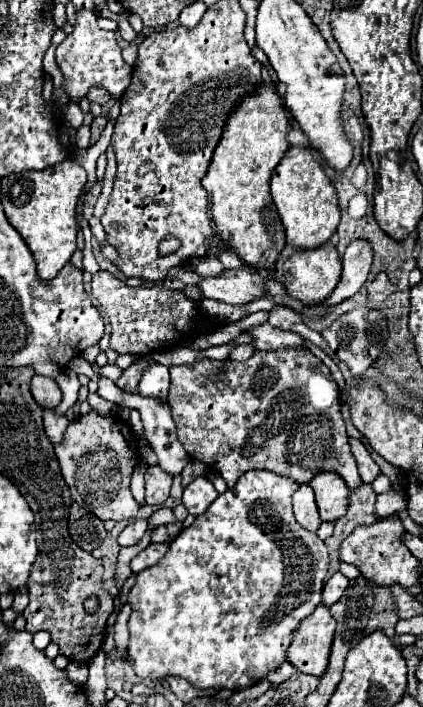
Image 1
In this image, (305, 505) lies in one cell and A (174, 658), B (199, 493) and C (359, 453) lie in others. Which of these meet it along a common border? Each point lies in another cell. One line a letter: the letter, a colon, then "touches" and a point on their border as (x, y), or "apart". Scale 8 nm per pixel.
A: touches (294, 515)
B: apart
C: apart

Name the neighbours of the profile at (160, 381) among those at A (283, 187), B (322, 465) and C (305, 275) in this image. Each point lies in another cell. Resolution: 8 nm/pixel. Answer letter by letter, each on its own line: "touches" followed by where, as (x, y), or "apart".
A: apart
B: touches (169, 384)
C: apart

